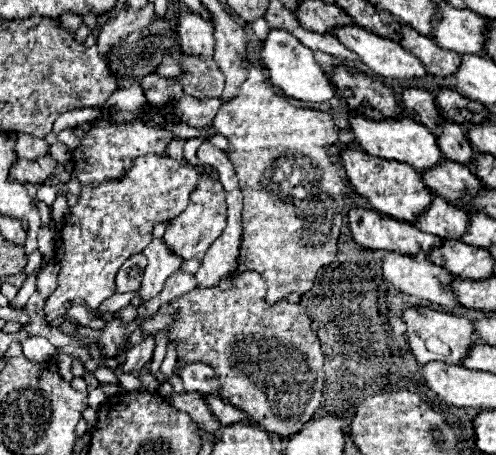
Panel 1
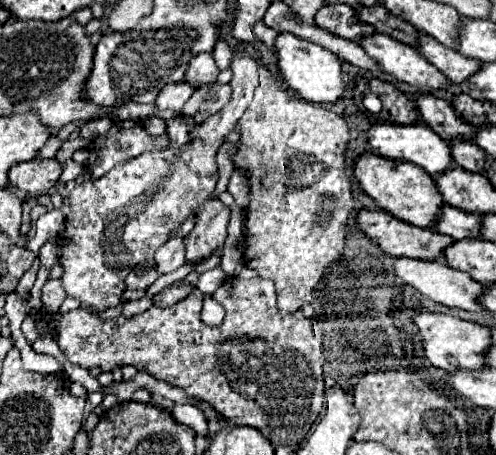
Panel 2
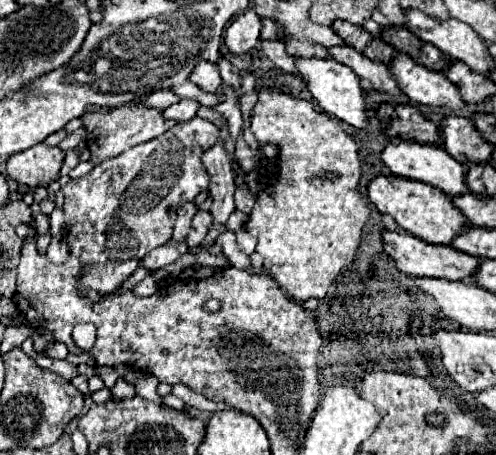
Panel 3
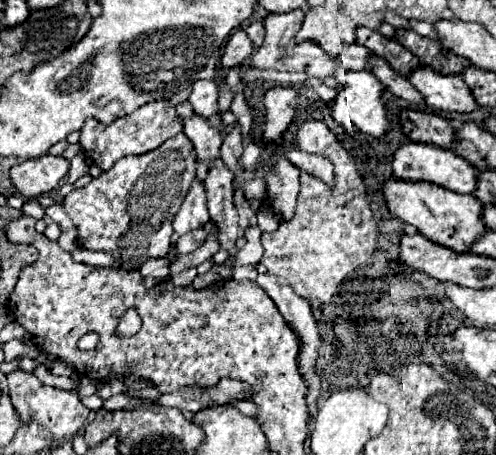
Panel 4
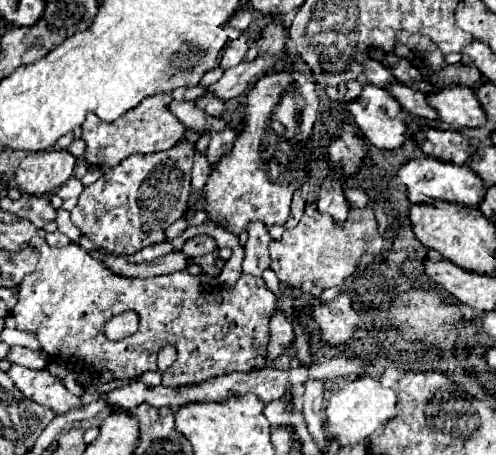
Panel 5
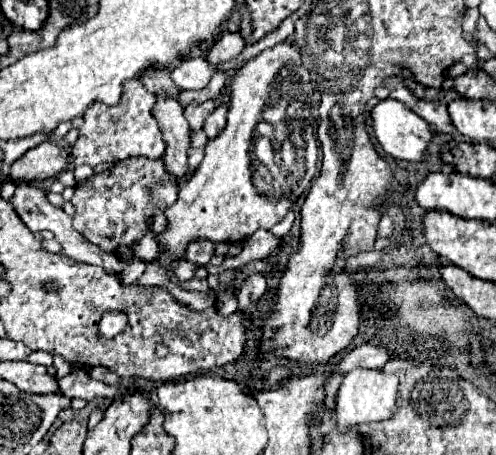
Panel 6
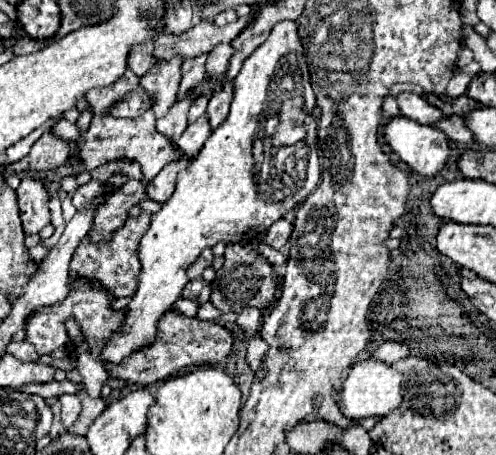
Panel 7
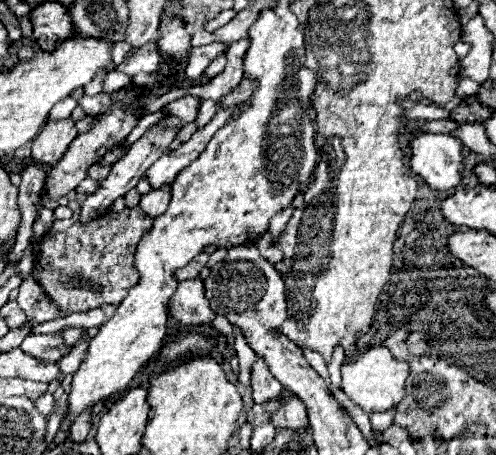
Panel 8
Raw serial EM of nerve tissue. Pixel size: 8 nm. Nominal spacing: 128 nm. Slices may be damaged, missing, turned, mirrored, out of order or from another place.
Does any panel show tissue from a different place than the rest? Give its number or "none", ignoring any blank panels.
none

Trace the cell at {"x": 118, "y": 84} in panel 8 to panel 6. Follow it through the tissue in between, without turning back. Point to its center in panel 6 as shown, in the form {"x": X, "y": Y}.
{"x": 108, "y": 135}

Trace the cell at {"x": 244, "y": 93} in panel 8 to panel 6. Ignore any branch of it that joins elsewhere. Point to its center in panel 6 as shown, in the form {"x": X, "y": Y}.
{"x": 217, "y": 121}

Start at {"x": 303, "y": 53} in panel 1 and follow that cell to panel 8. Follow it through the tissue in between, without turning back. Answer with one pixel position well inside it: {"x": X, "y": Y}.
{"x": 437, "y": 157}

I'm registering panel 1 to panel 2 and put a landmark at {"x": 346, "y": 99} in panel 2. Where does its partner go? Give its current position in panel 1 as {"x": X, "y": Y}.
{"x": 348, "y": 107}

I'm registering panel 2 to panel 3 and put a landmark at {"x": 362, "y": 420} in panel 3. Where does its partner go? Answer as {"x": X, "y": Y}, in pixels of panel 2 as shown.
{"x": 360, "y": 412}

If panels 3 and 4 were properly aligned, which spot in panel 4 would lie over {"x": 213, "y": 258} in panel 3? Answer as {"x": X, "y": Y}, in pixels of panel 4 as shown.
{"x": 214, "y": 266}

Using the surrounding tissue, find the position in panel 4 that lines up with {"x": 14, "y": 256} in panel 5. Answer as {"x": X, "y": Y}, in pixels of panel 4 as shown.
{"x": 9, "y": 260}

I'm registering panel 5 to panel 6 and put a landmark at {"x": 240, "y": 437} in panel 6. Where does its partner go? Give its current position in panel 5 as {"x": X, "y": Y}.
{"x": 246, "y": 441}

